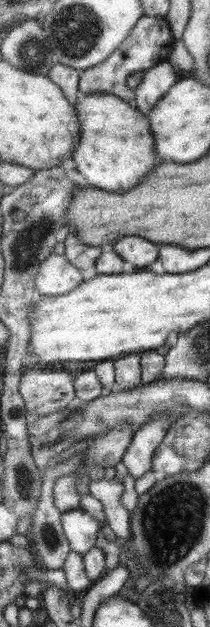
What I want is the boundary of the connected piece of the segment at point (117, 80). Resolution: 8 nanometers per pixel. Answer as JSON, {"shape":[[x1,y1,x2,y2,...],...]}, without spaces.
{"shape":[[143,16,115,52,111,53,101,64,87,68,80,73,79,91,84,96,97,92,113,94,135,105,136,93,127,86,127,77,134,72,146,71,157,63,168,60,174,41,169,22,165,17]]}

